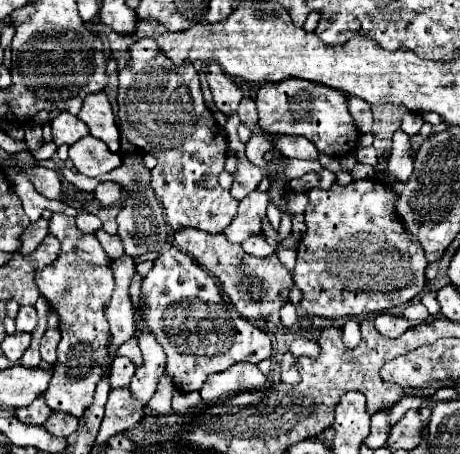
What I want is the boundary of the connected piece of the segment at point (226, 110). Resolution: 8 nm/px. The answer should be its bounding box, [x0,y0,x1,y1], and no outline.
[206,65,244,117]

